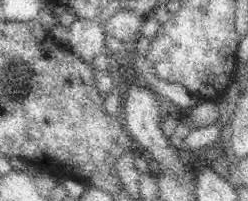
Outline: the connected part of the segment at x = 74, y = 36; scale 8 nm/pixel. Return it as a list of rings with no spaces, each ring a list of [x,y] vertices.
[[[76,19],[72,25],[68,28],[69,33],[69,48],[83,63],[90,67],[94,67],[95,59],[102,52],[107,52],[104,47],[104,41],[106,39],[104,28],[101,28],[98,23],[89,21],[88,19]]]

